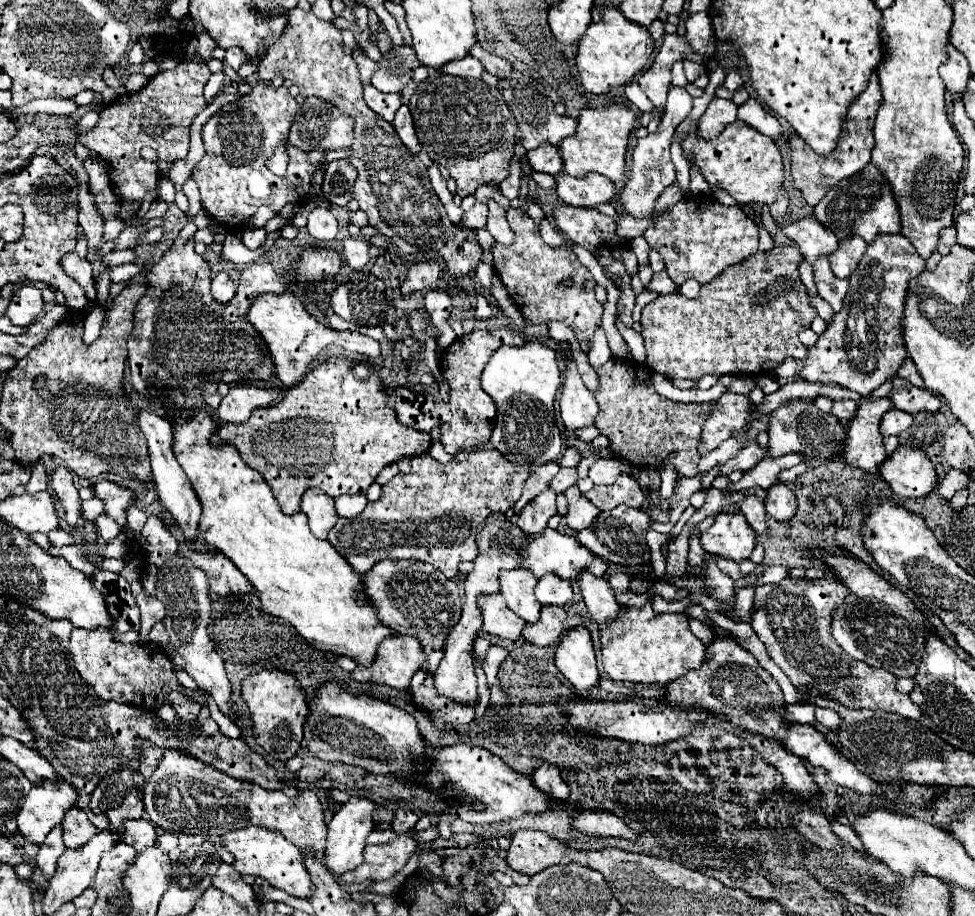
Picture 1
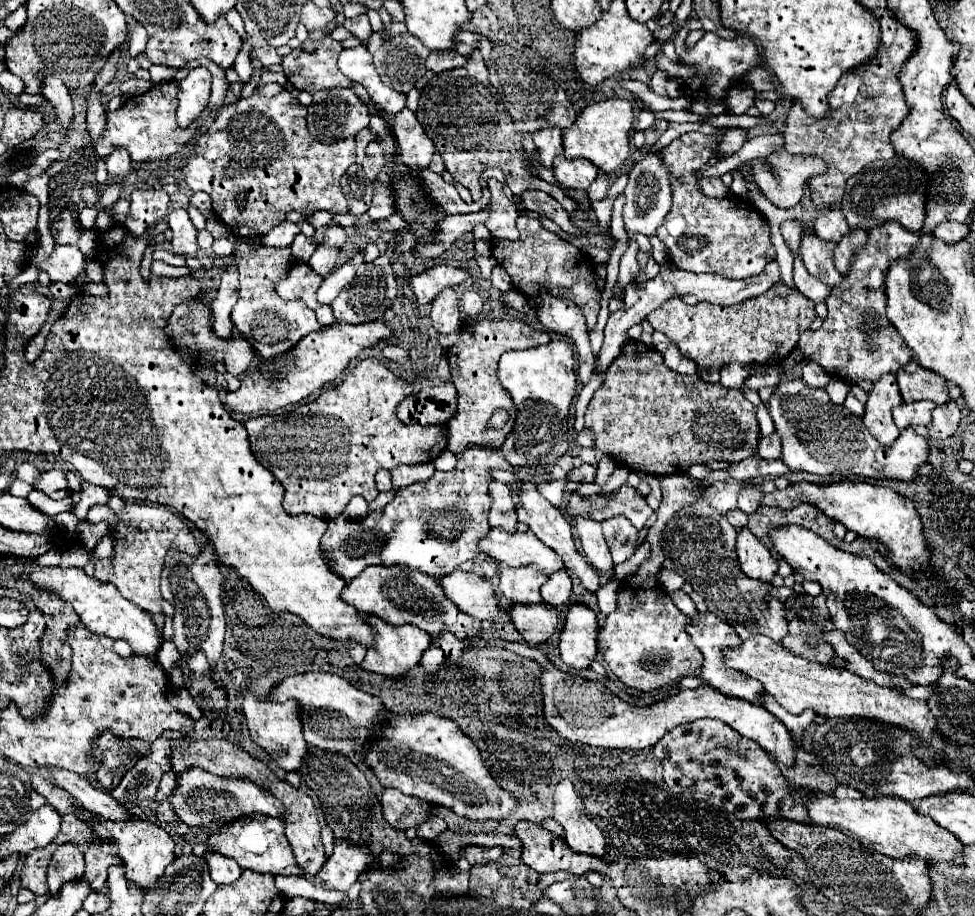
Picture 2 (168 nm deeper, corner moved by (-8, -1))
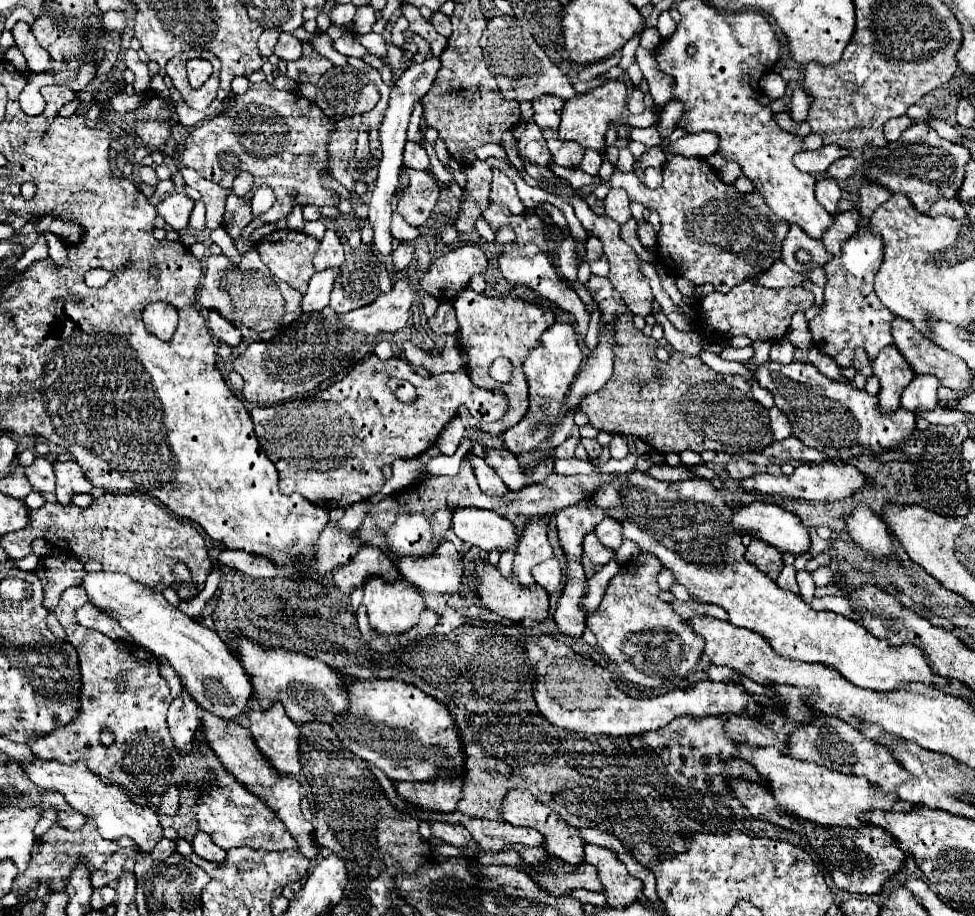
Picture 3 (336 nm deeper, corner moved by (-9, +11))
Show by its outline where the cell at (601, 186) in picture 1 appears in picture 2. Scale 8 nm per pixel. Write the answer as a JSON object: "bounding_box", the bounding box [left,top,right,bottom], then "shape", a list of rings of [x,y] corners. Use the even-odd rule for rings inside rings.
{"bounding_box":[554,155,598,193],"shape":[[[560,155],[554,161],[554,177],[562,187],[586,193],[598,177],[598,167],[586,159],[566,159]]]}

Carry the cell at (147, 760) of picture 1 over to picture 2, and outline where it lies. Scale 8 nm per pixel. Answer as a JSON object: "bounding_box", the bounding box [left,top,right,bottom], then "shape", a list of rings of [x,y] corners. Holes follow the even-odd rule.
{"bounding_box":[156,771,176,801],"shape":[[[168,771],[162,775],[162,781],[160,781],[160,787],[158,787],[158,793],[156,793],[156,799],[162,801],[168,797],[170,789],[174,789],[174,783],[176,783],[176,773],[174,771]]]}

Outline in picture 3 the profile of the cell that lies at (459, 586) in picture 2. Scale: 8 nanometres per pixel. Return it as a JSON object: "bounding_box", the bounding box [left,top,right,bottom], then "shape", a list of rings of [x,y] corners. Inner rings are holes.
{"bounding_box":[389,541,463,593],"shape":[[[441,541],[437,545],[437,549],[431,553],[431,555],[389,555],[393,565],[399,569],[399,573],[411,581],[411,583],[417,583],[417,587],[421,591],[433,591],[433,593],[455,593],[459,589],[459,583],[463,579],[463,563],[459,559],[459,553],[455,549],[453,543],[449,541]]]}

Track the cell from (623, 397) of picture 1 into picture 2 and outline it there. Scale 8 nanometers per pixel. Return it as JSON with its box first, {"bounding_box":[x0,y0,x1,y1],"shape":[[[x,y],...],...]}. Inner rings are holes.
{"bounding_box":[586,341,760,475],"shape":[[[628,341],[624,347],[622,347],[622,353],[610,363],[608,371],[606,371],[606,379],[602,383],[602,387],[594,393],[588,409],[586,409],[586,427],[594,431],[596,435],[596,447],[610,455],[618,465],[628,465],[630,469],[634,471],[644,471],[644,473],[650,473],[650,475],[674,475],[674,473],[686,473],[686,469],[690,469],[692,465],[698,465],[698,463],[710,463],[710,461],[728,461],[728,463],[736,463],[736,461],[742,461],[746,457],[752,457],[754,451],[756,451],[756,443],[760,439],[760,431],[758,431],[758,421],[756,421],[756,407],[746,401],[746,397],[736,391],[736,389],[726,389],[722,387],[720,383],[706,383],[702,381],[698,375],[692,375],[692,377],[686,377],[686,375],[678,375],[674,371],[670,371],[662,361],[660,361],[660,353],[656,349],[652,349],[650,345],[644,345],[640,341]]]}

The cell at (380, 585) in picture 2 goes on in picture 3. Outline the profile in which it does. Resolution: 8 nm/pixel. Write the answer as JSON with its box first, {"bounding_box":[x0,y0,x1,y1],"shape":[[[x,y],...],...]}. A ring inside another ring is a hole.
{"bounding_box":[331,545,401,595],"shape":[[[361,545],[357,555],[341,567],[335,567],[331,571],[333,583],[349,595],[353,589],[365,585],[365,581],[371,575],[383,575],[385,579],[401,579],[397,567],[391,563],[391,559],[375,545]]]}

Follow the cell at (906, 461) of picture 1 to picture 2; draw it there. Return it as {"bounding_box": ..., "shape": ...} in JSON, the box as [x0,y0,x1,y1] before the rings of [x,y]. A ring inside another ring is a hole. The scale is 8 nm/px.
{"bounding_box":[768,379,930,481],"shape":[[[802,379],[782,381],[776,387],[768,409],[774,419],[776,433],[782,439],[782,461],[790,471],[804,469],[808,473],[830,475],[834,479],[860,475],[868,479],[914,481],[920,465],[928,463],[930,449],[926,437],[920,437],[912,429],[904,429],[894,447],[878,447],[860,417],[846,411],[844,405],[834,405],[824,389],[814,391]]]}

